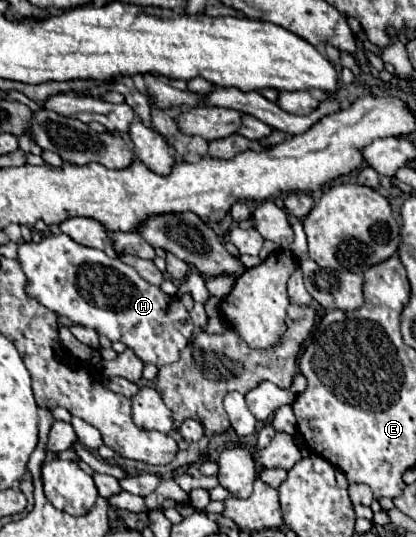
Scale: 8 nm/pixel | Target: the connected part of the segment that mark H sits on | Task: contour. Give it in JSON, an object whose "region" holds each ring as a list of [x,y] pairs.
{"region":[[[49,235],[43,237],[39,243],[23,241],[19,245],[19,263],[27,277],[25,291],[29,297],[37,299],[43,307],[51,309],[53,313],[71,319],[83,327],[91,327],[111,341],[121,341],[129,349],[133,349],[145,363],[155,363],[157,367],[175,363],[179,359],[181,349],[191,341],[193,335],[193,321],[177,297],[161,293],[159,287],[147,283],[139,277],[139,273],[125,265],[119,257],[107,257],[103,251],[79,245],[69,235]]]}

